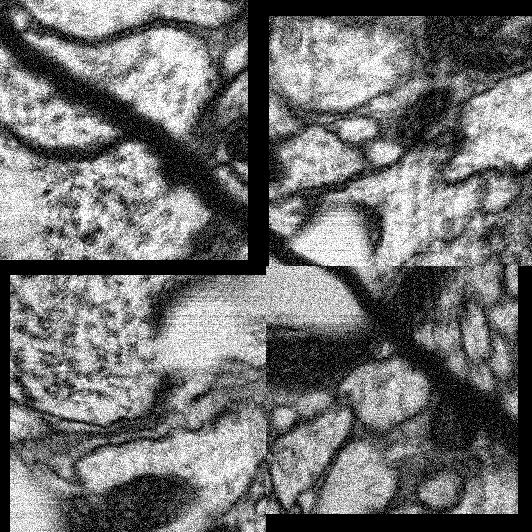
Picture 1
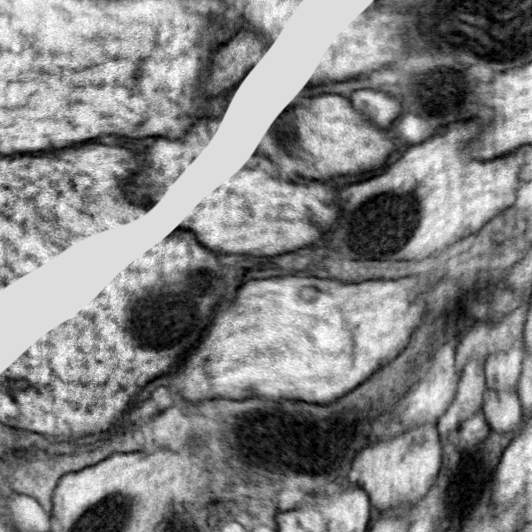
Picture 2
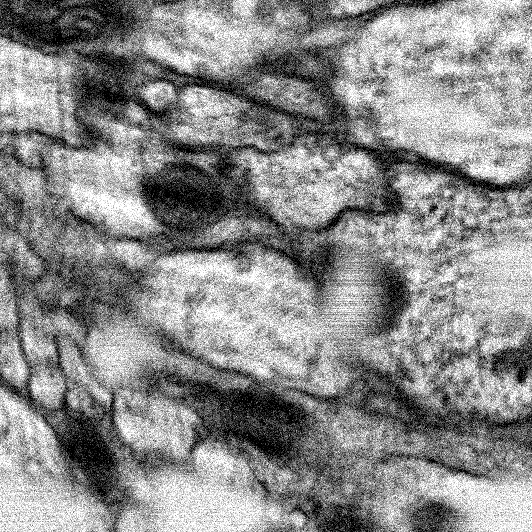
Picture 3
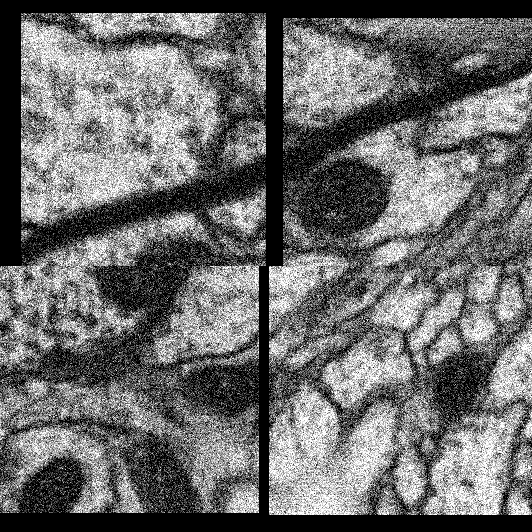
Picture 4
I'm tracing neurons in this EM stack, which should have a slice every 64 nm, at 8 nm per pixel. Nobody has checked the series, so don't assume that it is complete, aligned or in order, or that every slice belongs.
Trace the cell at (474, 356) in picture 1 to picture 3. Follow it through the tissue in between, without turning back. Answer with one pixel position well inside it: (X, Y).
(1, 306)

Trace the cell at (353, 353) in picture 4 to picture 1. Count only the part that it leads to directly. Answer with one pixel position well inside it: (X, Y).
(385, 394)

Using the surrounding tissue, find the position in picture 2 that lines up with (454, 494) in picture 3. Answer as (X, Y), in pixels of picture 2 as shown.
(93, 489)

